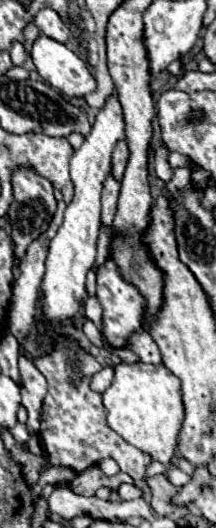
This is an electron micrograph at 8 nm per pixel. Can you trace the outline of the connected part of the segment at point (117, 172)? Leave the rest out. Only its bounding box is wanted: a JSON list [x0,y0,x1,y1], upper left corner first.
[113,142,129,182]

